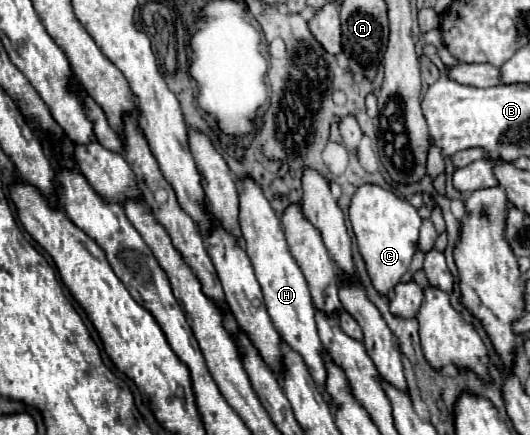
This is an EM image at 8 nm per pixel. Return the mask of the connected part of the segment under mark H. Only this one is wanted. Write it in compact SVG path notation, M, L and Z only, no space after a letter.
M246 179L242 183L240 191L240 227L242 227L242 237L244 237L244 249L250 257L250 263L254 267L256 279L262 287L266 307L270 311L270 319L274 323L274 329L280 333L282 341L294 349L306 363L314 383L324 389L326 385L326 359L322 351L322 341L318 339L316 331L316 309L310 299L310 291L306 285L306 279L296 265L294 257L290 255L290 249L286 247L286 237L284 231L278 223L278 215L262 195L260 185L256 185L252 179Z

